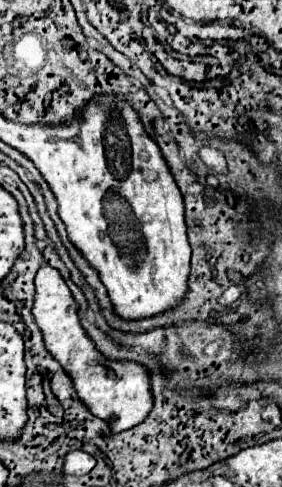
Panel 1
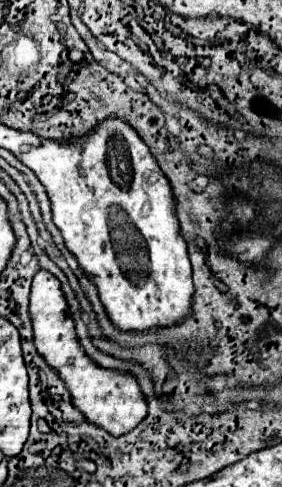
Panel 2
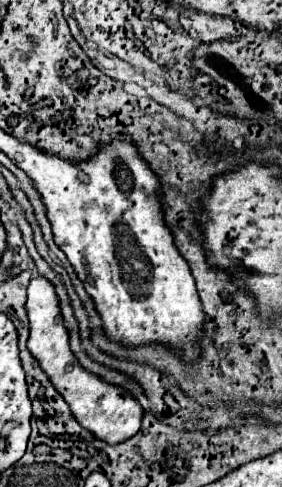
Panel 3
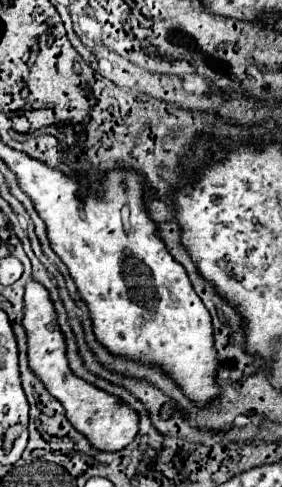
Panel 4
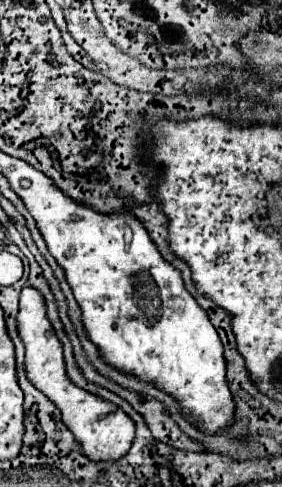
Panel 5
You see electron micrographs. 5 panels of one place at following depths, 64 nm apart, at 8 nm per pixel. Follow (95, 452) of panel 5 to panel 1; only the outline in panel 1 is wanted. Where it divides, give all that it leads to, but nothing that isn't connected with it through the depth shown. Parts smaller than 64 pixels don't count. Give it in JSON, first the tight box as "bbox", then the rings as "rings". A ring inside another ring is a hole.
{"bbox":[34,264,152,432],"rings":[[[44,264],[36,274],[34,286],[34,322],[38,324],[44,336],[44,346],[48,348],[52,358],[58,360],[64,372],[68,372],[68,376],[72,378],[80,402],[86,404],[86,408],[90,408],[94,416],[104,420],[112,428],[112,432],[124,432],[144,422],[144,418],[152,410],[150,374],[144,370],[144,366],[136,362],[110,362],[94,348],[92,340],[80,326],[76,302],[58,270]]]}

